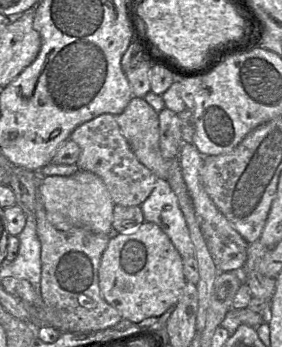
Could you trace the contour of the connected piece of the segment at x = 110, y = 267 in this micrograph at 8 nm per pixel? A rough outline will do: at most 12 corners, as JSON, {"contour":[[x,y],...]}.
{"contour":[[143,222],[111,238],[103,299],[133,323],[178,302],[183,258]]}

